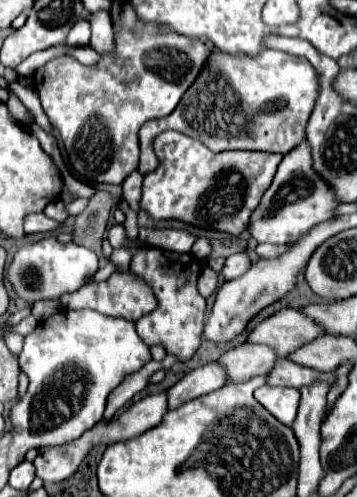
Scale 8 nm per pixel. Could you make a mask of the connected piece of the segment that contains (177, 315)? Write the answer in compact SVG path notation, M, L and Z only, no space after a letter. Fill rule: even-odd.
M142 245L132 257L130 271L150 283L158 299L158 307L136 321L136 333L144 343L162 343L168 353L178 357L178 361L188 361L202 341L206 321L206 299L198 293L196 287L202 271L200 259L196 259L192 253L176 253L152 245Z

